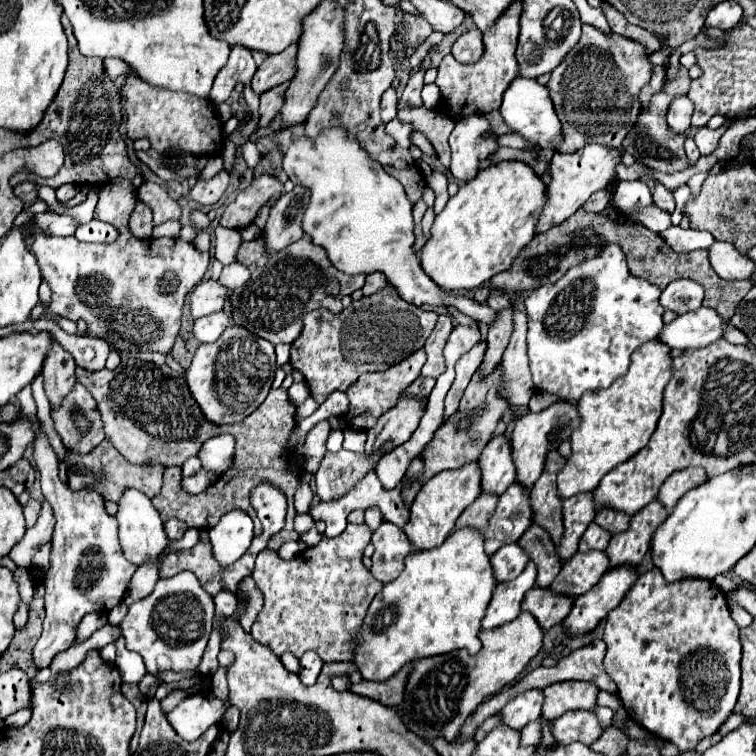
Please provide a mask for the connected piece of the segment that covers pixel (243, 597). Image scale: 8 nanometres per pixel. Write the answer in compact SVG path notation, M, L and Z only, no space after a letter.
M251 576L246 577L237 590L237 614L239 614L239 624L249 632L253 618L257 618L257 612L263 607L263 596L259 595L259 590Z

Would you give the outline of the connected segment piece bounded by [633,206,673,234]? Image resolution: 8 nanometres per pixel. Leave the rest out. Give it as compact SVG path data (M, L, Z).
M655 206L649 208L649 212L641 212L641 216L637 216L637 220L633 220L633 222L643 224L643 226L647 226L649 230L653 230L657 234L661 234L667 228L673 226L671 224L671 214L665 212L665 210L661 210L661 208L655 208Z

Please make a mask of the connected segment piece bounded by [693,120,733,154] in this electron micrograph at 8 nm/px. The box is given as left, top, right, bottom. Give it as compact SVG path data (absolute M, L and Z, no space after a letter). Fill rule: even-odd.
M727 120L727 122L725 122L721 128L717 128L717 130L711 130L711 128L707 128L707 126L699 128L699 132L693 136L699 152L701 152L701 154L711 154L711 152L717 148L719 138L723 136L723 132L731 126L731 122L733 122L733 120Z

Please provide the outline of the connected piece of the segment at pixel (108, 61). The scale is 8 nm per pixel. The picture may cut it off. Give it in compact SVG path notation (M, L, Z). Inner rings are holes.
M105 58L103 60L103 68L105 68L105 74L111 80L117 80L119 76L123 76L129 70L129 66L123 60L117 60L117 58Z

